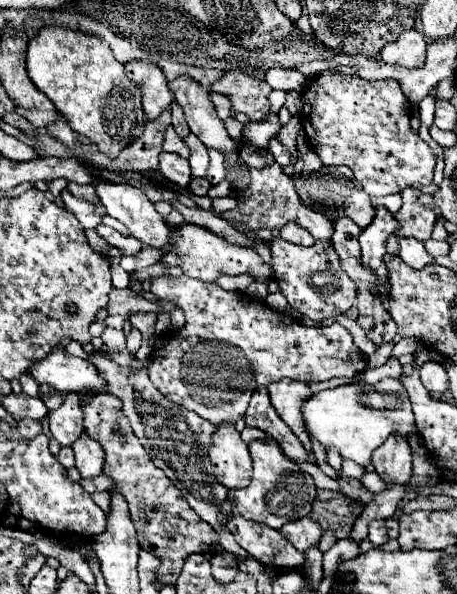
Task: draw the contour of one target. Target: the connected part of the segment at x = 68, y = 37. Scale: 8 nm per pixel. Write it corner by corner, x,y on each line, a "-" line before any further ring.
42,27
28,43
26,71
30,81
68,119
70,129
88,137
104,155
116,159
132,139
144,133
144,111
140,87
126,79
124,65
114,59
104,39
70,31
64,27

